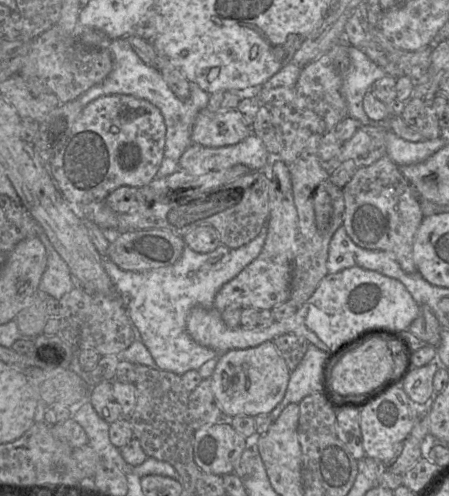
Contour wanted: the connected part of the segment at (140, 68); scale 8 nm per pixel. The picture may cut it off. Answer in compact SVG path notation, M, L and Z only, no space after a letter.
M124 38L110 40L108 48L111 52L113 67L109 75L98 85L83 93L77 100L86 106L97 98L112 94L132 95L145 99L155 105L160 111L166 126L166 142L162 163L156 178L173 174L179 169L179 160L185 150L192 144L191 132L198 113L205 109L209 95L194 82L190 83L190 95L187 99L178 98L170 89L161 73L144 63Z

